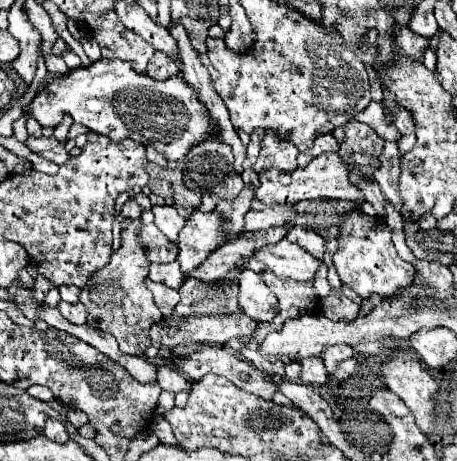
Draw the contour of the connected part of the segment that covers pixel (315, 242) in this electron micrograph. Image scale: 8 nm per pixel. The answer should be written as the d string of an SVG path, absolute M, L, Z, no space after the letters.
M294 226L286 236L286 240L302 246L308 254L316 256L316 258L322 258L324 256L324 250L326 250L326 240L322 236L318 236L316 232L308 230L308 228L302 228L302 226Z

